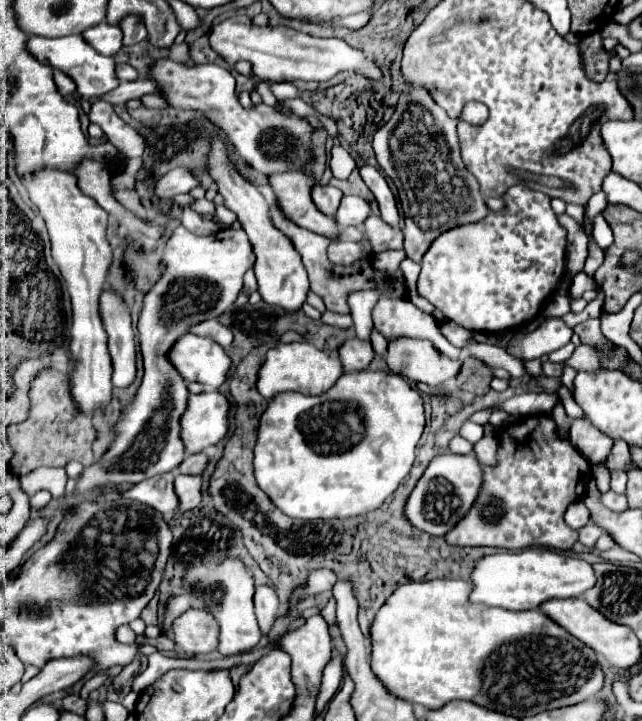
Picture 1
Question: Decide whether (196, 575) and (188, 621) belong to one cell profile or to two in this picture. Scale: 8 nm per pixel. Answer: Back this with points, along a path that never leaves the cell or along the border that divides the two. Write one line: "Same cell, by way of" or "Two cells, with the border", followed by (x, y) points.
Two cells, with the border (170, 634), (172, 623), (183, 612), (189, 611), (189, 608), (200, 608), (204, 611), (209, 611), (210, 615), (217, 619), (219, 627), (218, 648)

